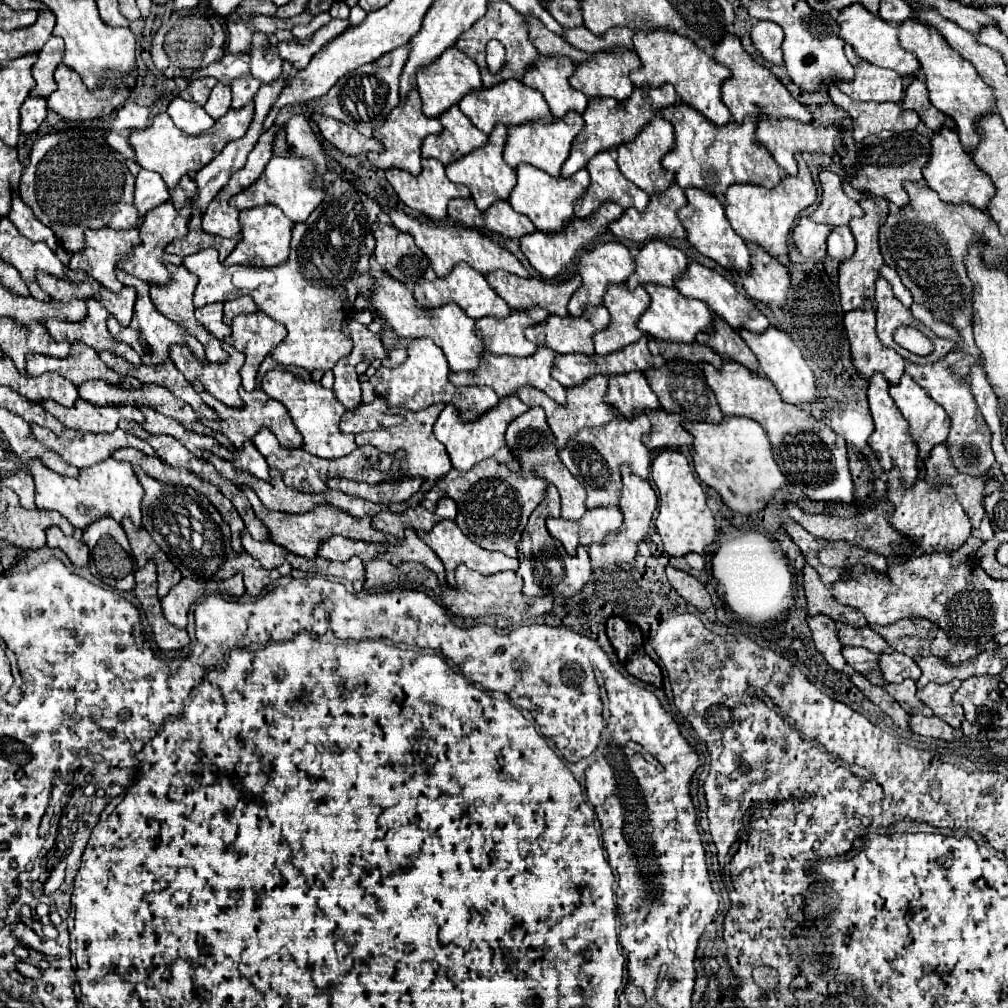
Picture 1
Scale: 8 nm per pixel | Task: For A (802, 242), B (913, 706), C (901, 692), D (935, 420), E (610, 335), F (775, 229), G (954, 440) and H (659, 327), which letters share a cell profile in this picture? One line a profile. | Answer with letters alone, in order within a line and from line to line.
A
B C
D
E
F
G
H

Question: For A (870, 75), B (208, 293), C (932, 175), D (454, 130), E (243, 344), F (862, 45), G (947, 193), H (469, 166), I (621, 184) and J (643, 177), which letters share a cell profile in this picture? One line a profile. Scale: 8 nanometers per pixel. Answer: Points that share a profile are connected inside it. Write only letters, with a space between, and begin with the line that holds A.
A
B
C G
D
E
F
H
I
J

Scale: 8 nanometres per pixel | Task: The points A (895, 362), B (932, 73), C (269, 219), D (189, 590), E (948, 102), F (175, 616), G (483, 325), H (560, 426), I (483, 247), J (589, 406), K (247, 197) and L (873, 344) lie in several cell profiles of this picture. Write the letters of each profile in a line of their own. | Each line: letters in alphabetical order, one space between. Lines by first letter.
A L
B E
C
D F
G
H J
I
K

